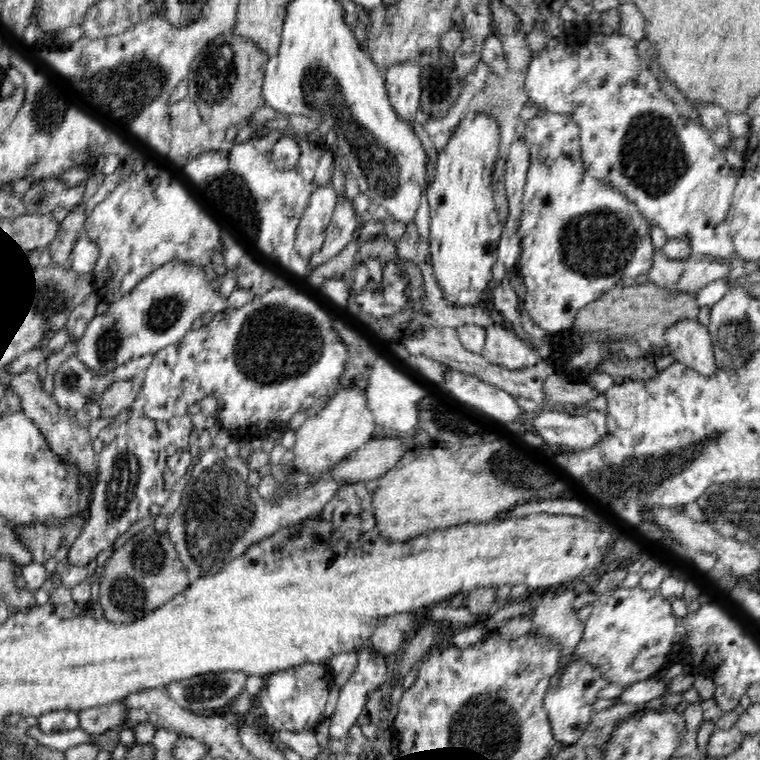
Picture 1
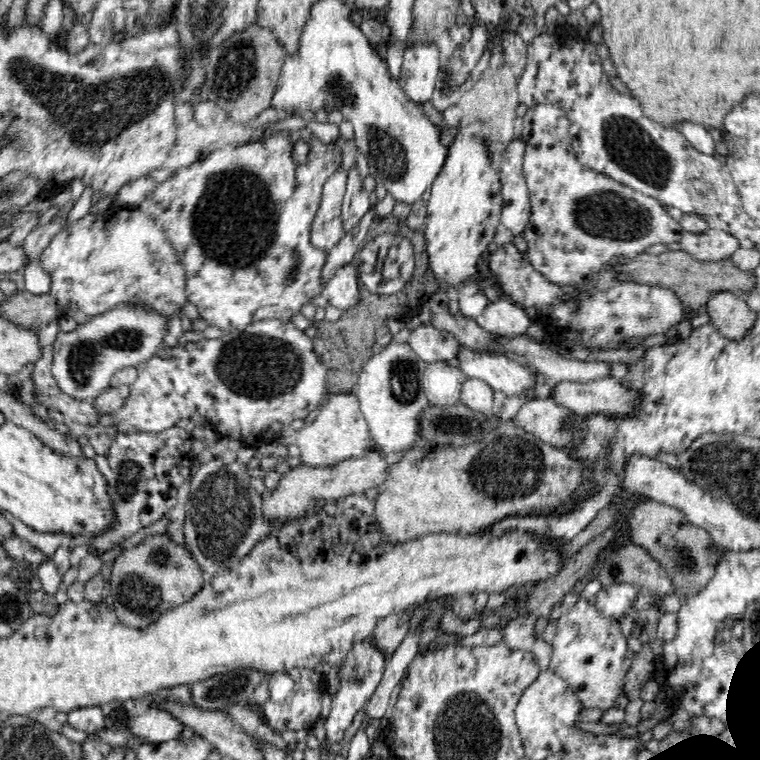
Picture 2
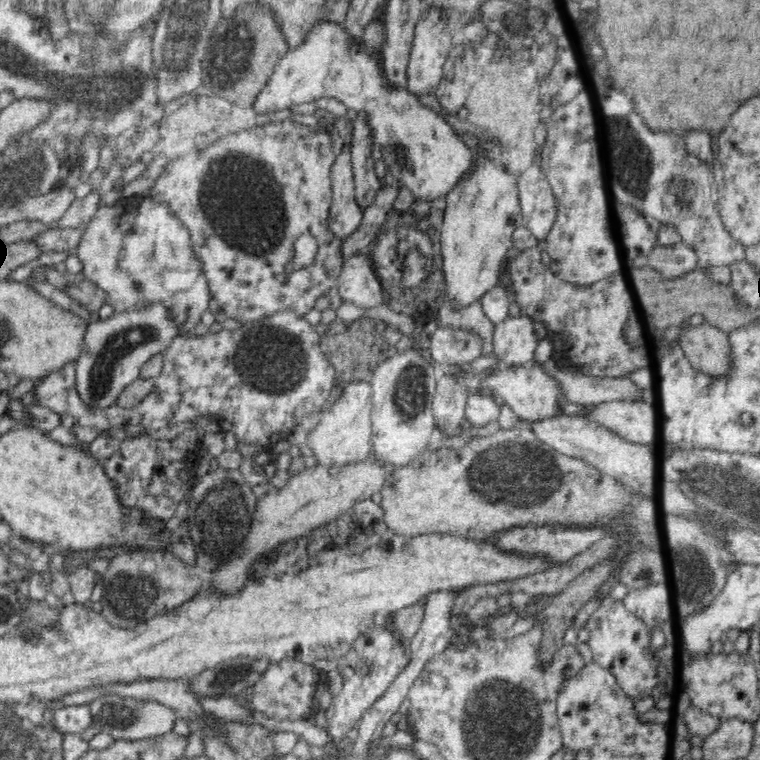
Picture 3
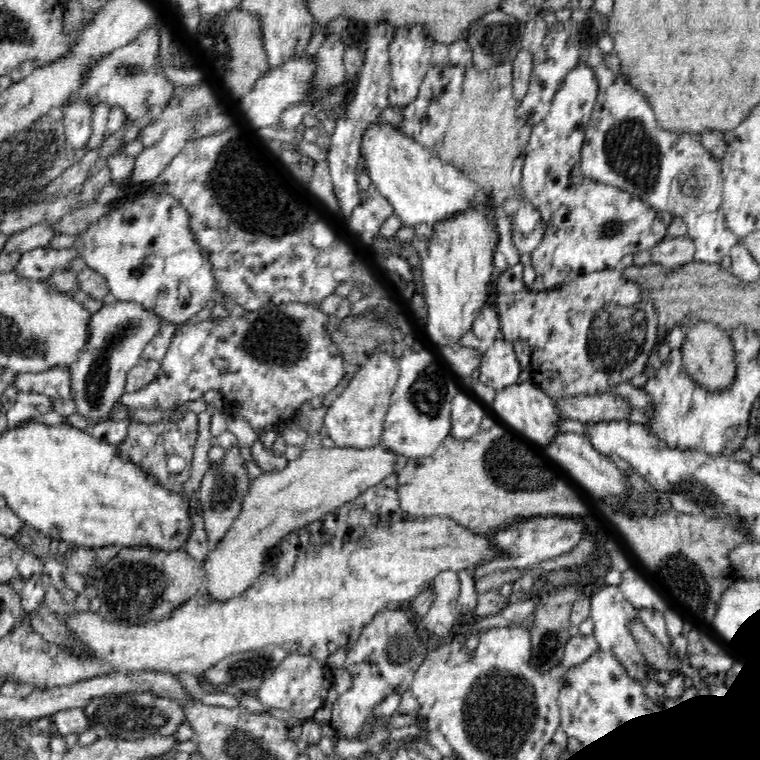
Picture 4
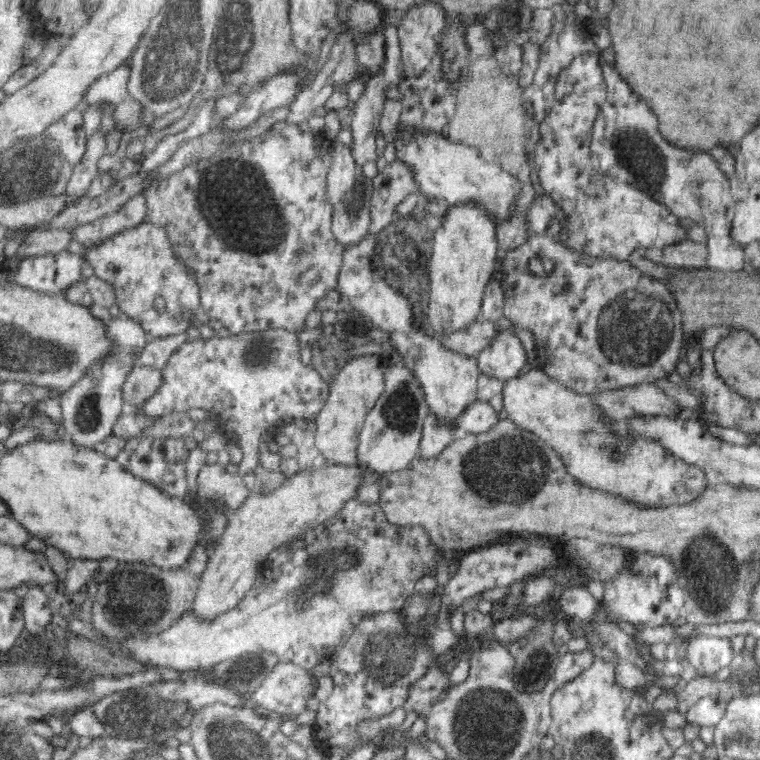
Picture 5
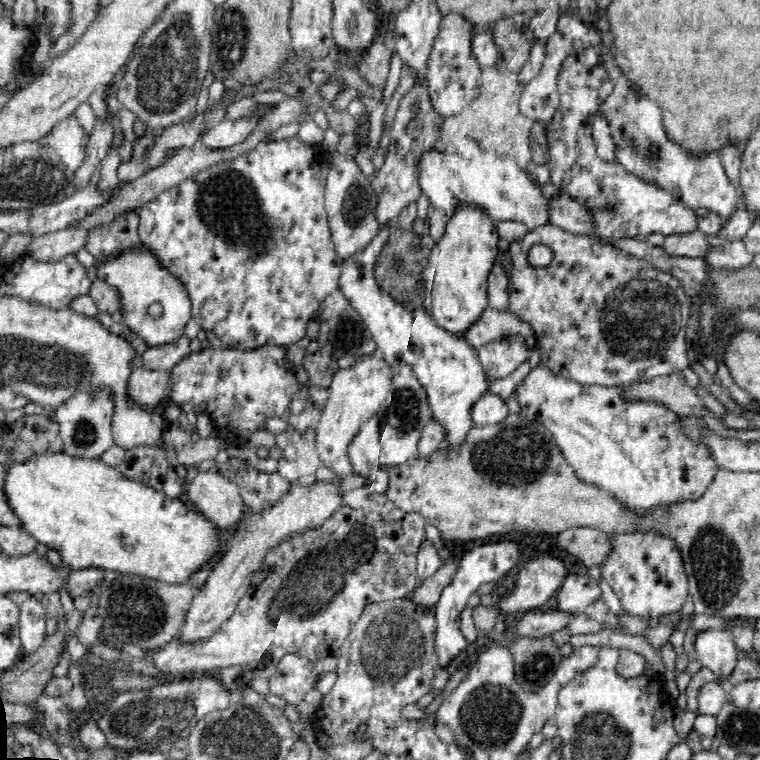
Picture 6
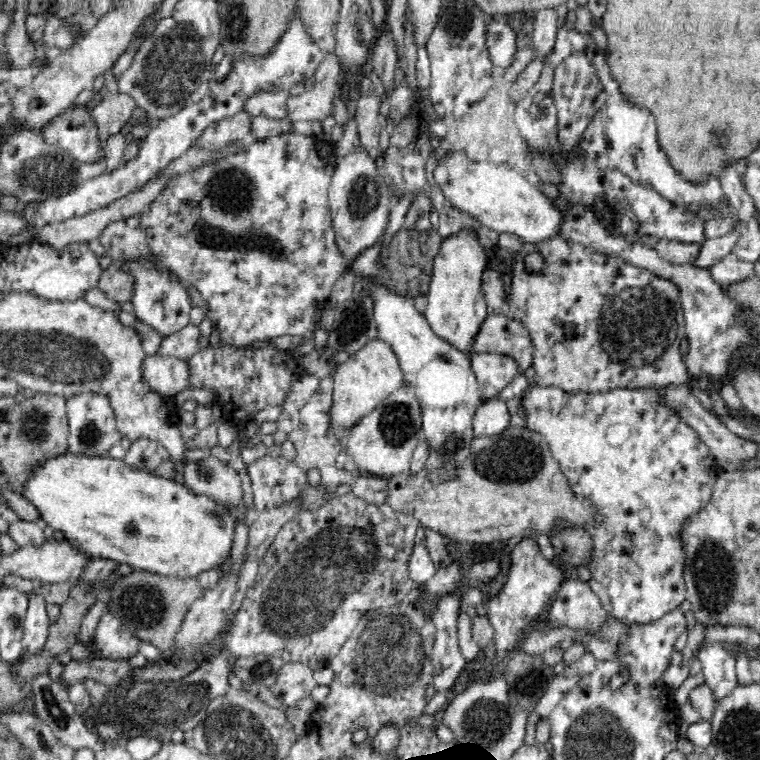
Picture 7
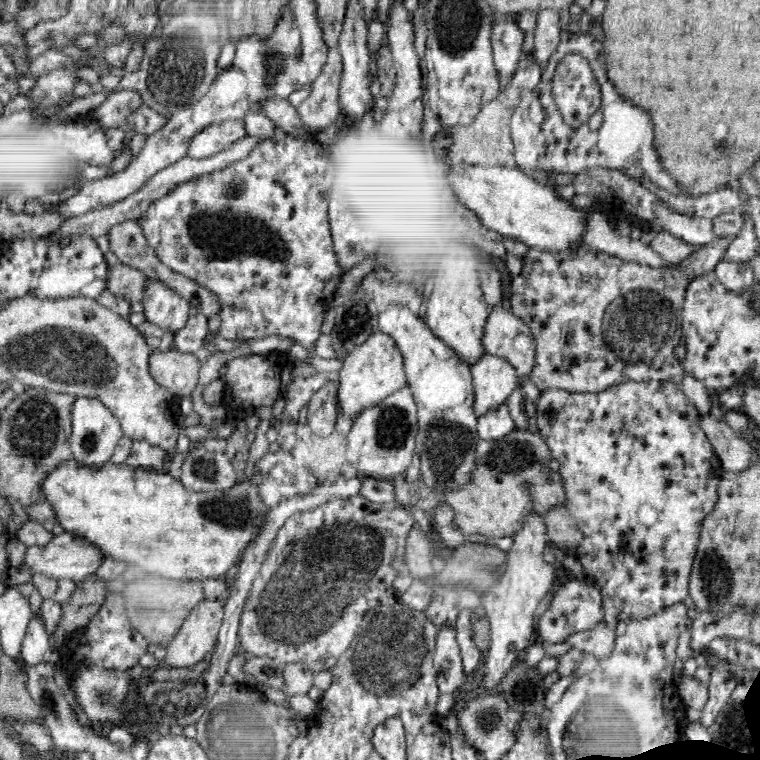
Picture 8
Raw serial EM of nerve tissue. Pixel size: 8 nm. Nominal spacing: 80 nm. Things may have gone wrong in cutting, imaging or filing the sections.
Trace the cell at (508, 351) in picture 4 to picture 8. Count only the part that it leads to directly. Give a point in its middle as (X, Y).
(494, 380)

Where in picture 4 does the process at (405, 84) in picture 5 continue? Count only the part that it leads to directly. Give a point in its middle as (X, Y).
(426, 120)

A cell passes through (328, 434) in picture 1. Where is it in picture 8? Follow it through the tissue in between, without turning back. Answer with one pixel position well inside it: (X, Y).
(376, 369)

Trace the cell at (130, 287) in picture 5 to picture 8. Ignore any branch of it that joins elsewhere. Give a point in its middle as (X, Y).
(163, 307)

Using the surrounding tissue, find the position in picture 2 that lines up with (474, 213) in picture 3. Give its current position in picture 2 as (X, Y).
(454, 212)

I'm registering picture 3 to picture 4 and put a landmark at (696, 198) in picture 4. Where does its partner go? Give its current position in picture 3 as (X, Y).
(689, 207)

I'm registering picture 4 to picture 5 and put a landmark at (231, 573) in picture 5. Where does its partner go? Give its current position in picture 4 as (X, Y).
(240, 560)

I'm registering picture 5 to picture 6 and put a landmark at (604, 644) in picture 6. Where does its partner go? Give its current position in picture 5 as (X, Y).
(600, 653)

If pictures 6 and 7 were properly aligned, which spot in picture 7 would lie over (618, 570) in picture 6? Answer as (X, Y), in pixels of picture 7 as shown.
(614, 579)

